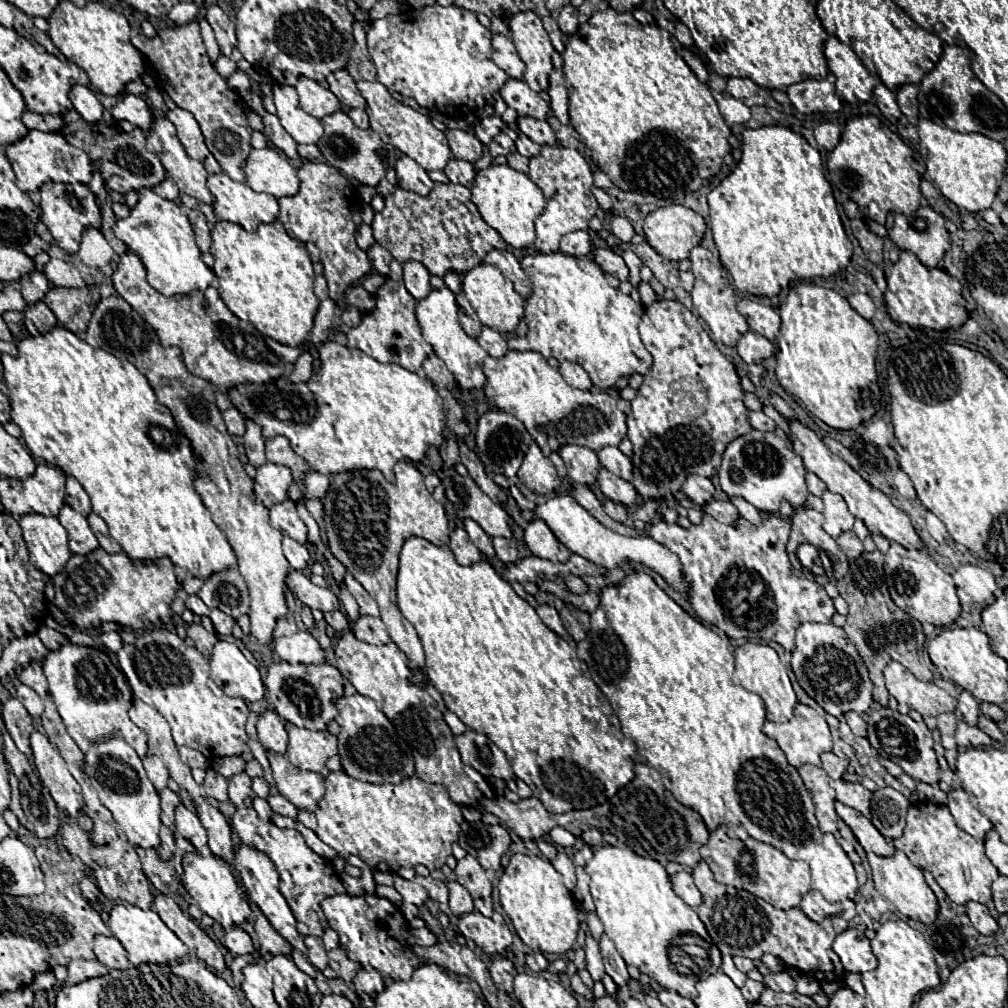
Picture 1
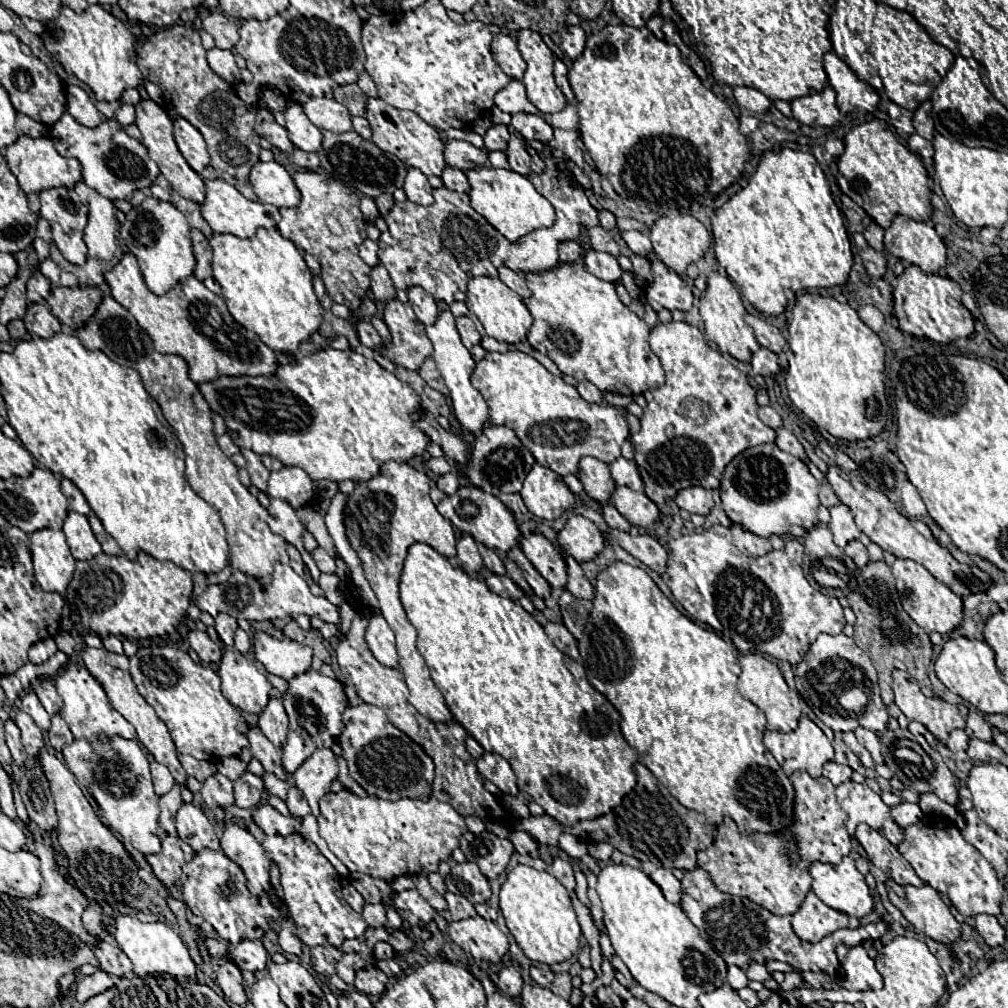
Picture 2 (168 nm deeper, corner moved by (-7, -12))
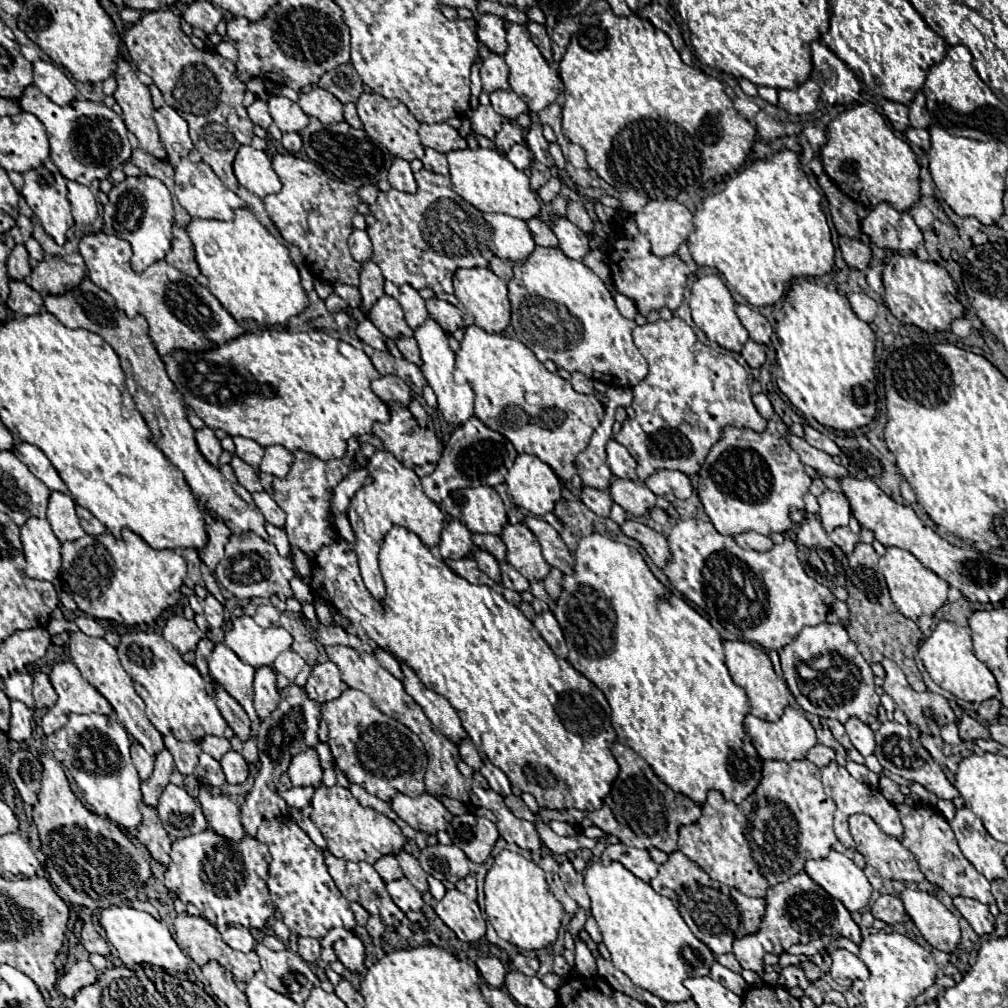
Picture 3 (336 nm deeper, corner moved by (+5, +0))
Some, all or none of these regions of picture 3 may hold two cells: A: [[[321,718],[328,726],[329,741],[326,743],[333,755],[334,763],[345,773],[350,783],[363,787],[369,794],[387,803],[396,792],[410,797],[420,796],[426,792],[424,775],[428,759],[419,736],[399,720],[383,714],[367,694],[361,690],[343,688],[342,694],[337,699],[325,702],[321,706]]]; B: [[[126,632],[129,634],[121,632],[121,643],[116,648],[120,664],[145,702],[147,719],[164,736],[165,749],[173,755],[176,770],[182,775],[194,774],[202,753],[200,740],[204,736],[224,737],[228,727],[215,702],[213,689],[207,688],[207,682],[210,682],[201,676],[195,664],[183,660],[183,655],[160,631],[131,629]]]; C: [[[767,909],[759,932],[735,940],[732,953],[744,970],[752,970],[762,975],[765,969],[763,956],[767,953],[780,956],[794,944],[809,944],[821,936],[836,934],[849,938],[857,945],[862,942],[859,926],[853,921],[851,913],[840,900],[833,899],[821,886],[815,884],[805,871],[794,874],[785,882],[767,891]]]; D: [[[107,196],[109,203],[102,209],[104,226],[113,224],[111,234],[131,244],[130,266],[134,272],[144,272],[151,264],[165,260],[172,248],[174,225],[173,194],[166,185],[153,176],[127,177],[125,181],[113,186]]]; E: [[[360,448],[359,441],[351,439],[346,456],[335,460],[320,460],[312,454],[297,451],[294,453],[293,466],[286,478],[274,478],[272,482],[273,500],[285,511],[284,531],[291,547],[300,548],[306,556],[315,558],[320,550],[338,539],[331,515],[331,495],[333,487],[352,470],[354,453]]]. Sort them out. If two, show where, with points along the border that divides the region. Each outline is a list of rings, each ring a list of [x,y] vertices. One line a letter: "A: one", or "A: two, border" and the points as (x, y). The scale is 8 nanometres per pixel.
A: one
B: two, border (164, 737), (172, 735), (181, 741), (199, 741)
C: one
D: one
E: one

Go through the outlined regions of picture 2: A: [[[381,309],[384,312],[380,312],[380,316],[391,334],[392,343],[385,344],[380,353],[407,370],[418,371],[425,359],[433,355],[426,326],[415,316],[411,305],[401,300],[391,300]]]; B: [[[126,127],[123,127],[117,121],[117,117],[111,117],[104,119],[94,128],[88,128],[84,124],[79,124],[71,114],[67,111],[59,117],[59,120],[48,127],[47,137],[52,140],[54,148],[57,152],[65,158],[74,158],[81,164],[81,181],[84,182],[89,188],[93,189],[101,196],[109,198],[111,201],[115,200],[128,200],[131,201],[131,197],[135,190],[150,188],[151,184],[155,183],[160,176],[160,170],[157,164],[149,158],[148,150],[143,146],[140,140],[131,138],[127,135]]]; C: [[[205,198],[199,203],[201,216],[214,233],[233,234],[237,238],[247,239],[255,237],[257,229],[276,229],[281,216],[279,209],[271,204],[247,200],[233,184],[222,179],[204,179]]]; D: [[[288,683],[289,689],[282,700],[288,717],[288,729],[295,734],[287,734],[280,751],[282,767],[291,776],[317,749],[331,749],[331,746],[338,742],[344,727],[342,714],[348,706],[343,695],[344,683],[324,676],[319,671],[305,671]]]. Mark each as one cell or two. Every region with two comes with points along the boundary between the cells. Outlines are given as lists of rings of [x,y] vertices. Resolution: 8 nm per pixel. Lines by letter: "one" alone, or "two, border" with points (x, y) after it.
A: one
B: one
C: one
D: one

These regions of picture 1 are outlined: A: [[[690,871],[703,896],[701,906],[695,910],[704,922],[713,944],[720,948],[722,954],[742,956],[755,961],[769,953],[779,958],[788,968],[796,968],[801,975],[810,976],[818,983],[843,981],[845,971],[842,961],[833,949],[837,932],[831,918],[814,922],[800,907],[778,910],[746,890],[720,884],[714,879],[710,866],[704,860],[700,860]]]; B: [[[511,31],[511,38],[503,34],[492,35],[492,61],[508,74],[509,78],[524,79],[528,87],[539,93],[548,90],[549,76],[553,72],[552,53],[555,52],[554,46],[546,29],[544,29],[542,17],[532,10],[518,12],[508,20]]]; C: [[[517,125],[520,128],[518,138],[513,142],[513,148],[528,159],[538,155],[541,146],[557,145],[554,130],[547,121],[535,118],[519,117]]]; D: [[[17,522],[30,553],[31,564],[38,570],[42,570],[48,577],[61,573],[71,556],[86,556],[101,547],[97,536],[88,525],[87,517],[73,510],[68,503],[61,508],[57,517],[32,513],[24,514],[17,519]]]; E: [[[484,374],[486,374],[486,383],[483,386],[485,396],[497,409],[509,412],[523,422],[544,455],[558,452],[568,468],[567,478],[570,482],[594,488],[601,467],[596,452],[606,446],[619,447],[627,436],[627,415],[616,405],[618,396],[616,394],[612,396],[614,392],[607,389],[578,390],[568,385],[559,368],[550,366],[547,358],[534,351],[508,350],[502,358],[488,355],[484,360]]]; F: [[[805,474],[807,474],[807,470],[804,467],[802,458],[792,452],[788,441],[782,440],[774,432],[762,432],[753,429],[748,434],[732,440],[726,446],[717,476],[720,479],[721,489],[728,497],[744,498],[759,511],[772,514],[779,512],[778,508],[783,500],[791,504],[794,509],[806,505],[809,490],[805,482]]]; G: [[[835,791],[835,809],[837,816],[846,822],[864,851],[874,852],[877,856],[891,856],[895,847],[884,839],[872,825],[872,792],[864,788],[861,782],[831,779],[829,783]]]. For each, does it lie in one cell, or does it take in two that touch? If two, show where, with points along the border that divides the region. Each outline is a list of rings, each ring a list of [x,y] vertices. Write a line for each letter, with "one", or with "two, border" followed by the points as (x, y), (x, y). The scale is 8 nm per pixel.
A: one
B: two, border (511, 38), (517, 54), (525, 65), (523, 78)
C: two, border (520, 131), (530, 138), (540, 146)
D: two, border (57, 517), (59, 523), (66, 530), (67, 545), (73, 554)
E: two, border (557, 451), (564, 443), (575, 443), (589, 447), (595, 452)
F: one
G: two, border (835, 801), (841, 801), (857, 809), (868, 819)

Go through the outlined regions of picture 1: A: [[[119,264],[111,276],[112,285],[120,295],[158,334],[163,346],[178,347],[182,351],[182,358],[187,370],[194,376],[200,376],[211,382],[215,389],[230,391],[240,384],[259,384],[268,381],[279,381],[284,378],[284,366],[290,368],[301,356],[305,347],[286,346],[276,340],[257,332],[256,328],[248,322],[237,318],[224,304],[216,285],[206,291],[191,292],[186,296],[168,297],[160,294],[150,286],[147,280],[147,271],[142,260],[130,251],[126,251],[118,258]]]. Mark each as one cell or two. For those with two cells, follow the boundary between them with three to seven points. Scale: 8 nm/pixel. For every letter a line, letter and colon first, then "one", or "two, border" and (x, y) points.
A: one

